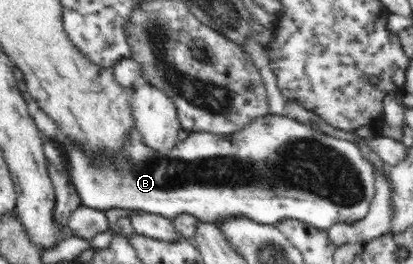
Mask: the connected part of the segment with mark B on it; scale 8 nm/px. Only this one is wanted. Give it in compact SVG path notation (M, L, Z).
M27 97L27 108L30 116L35 121L37 128L40 129L41 136L44 140L52 141L56 143L60 149L64 149L66 153L67 173L69 174L69 182L74 187L74 190L78 193L82 205L88 208L102 210L106 212L108 209L130 209L131 211L144 211L150 214L156 214L163 218L174 220L174 218L180 216L180 214L190 214L194 216L198 221L205 221L212 224L218 224L229 217L246 217L246 219L252 220L252 222L258 225L276 225L282 220L294 220L310 224L315 228L328 230L330 226L334 224L350 224L362 221L370 210L370 203L375 197L375 169L374 166L362 157L359 146L346 140L338 140L338 138L332 138L324 134L318 129L314 129L304 123L298 122L296 119L286 115L274 115L266 114L256 118L250 125L242 128L234 134L213 134L207 132L190 132L188 138L183 142L178 142L172 150L168 150L166 154L153 154L150 150L145 150L144 145L139 141L130 141L130 144L126 144L118 155L122 155L116 162L107 162L107 158L91 158L91 154L85 152L75 144L74 142L67 142L67 138L61 136L60 129L54 123L54 120L50 116L47 116L37 104L36 101Z

